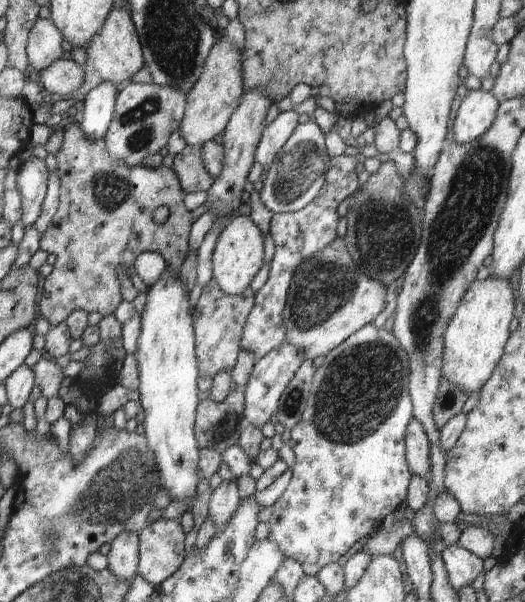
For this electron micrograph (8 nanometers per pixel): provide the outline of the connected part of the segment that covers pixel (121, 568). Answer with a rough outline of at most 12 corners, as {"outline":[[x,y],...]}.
{"outline":[[122,531],[107,553],[107,569],[130,581],[139,565],[139,533]]}

